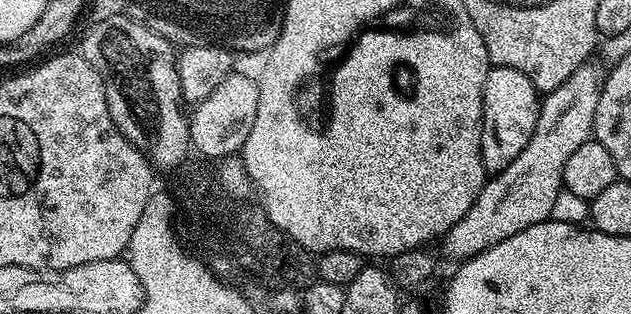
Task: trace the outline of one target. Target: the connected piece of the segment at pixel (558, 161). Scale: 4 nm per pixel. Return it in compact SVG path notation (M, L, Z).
M588 63L573 71L561 87L542 98L537 127L533 127L533 135L529 143L525 143L525 151L521 151L509 167L483 182L483 190L477 195L473 207L469 207L466 215L443 234L443 253L449 260L454 263L468 261L509 239L509 235L517 235L550 218L557 195L564 192L563 168L569 155L592 140L599 91L604 80L604 74L599 74L598 67Z

